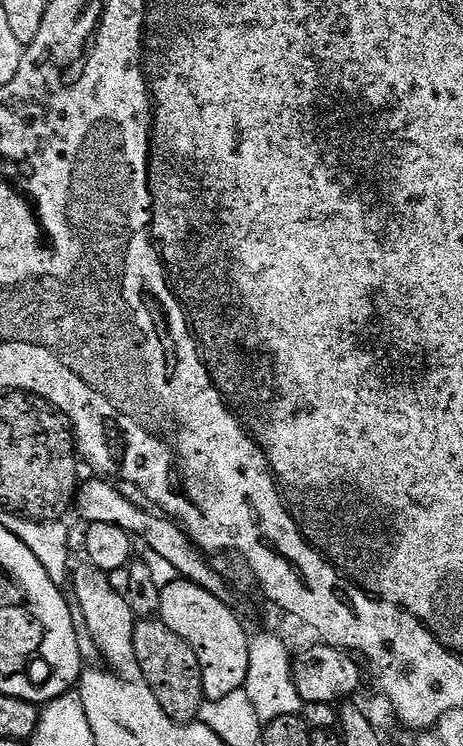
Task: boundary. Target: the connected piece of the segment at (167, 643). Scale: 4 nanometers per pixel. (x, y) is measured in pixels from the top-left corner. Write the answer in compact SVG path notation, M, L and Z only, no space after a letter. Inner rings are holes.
M159 618L137 619L134 650L140 666L140 676L150 686L154 698L158 698L162 710L166 710L168 717L180 724L195 721L206 701L198 654L194 654L191 646L182 638L178 638L178 634L174 634L174 630L170 630L170 626L163 624Z

